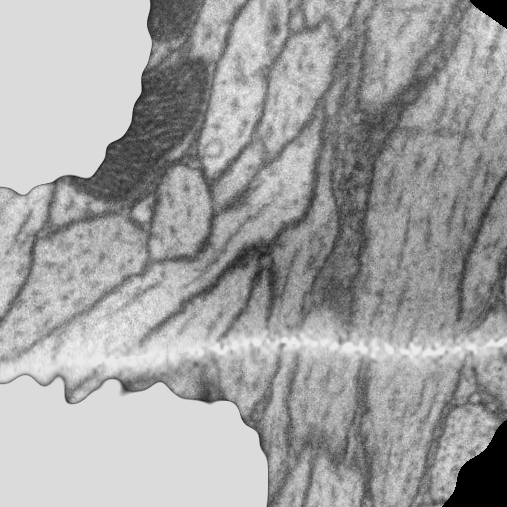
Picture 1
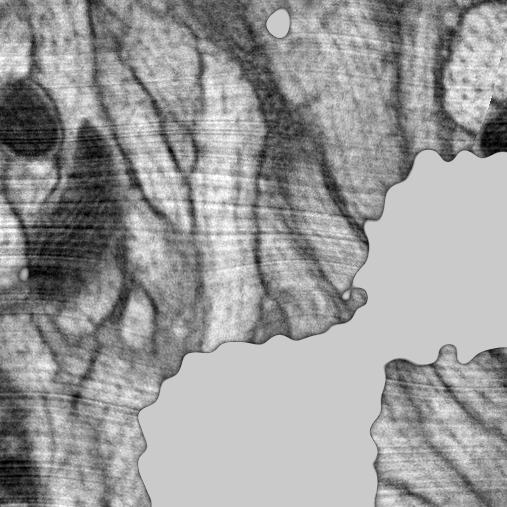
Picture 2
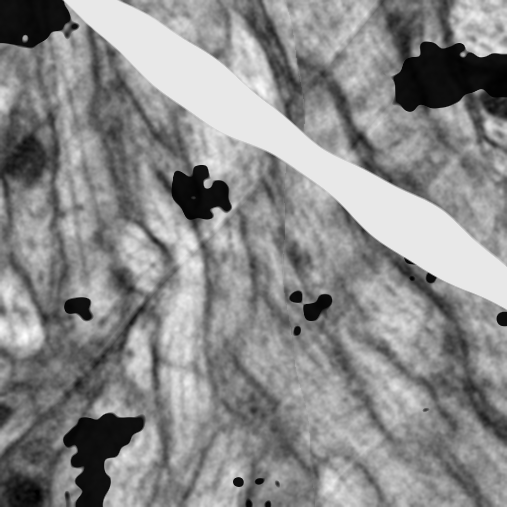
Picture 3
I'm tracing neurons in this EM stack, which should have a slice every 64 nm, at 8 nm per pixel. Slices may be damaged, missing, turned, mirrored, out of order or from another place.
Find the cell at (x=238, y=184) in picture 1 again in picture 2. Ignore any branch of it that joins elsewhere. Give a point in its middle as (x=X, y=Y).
(x=182, y=149)

